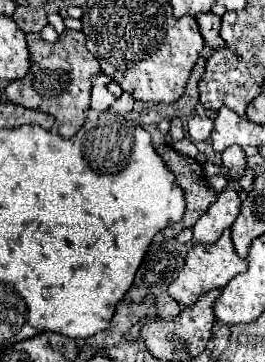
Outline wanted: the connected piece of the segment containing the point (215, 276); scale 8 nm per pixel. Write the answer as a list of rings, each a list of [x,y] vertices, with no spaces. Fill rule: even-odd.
[[[225,229],[217,243],[213,243],[213,245],[195,245],[187,253],[185,267],[179,271],[179,277],[169,285],[169,295],[177,303],[189,307],[197,301],[199,295],[207,293],[209,289],[223,289],[235,275],[245,273],[245,271],[247,271],[247,261],[237,257],[237,253],[233,249],[233,243],[231,243],[231,229]]]

